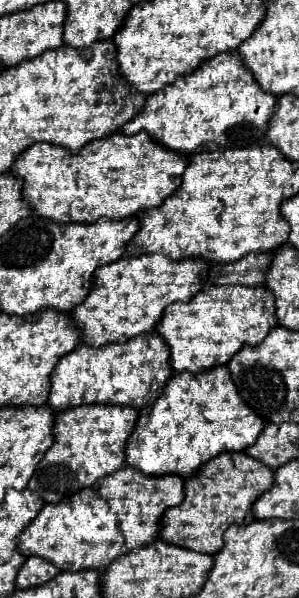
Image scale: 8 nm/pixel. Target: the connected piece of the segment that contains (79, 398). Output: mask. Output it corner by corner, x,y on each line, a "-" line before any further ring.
158,333
138,335
128,343
112,343
112,347
78,345
58,361
50,377
52,389
48,405
56,411
90,403
128,405
142,409
160,397
160,391
172,373
174,369
170,367
170,349

